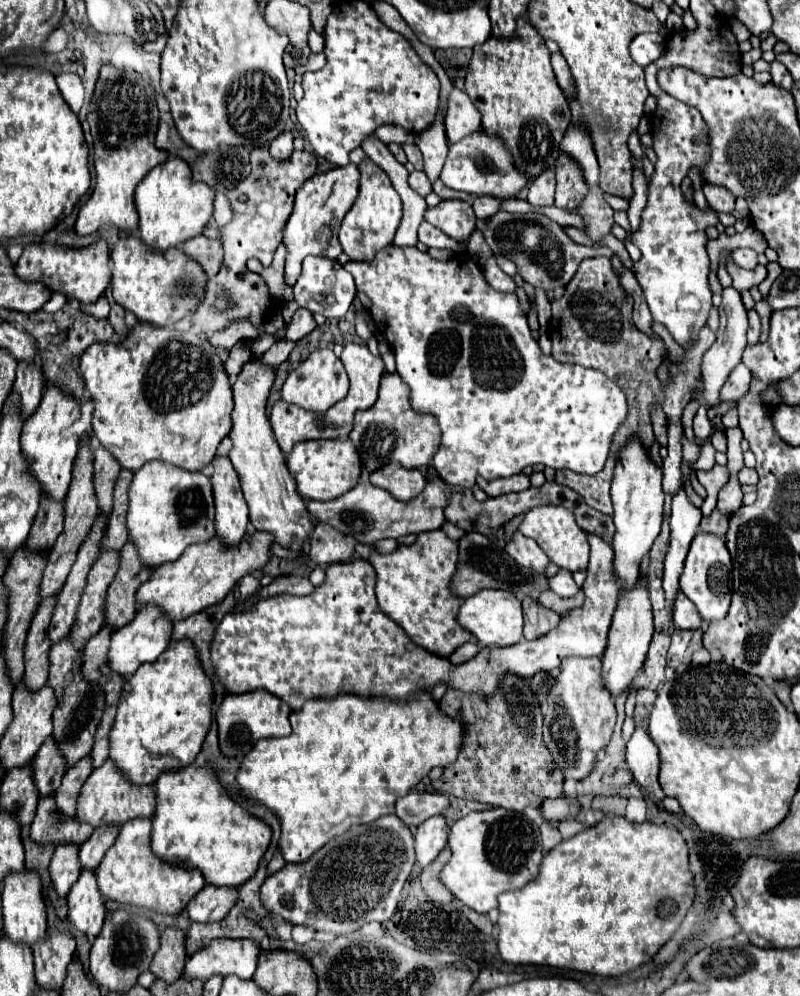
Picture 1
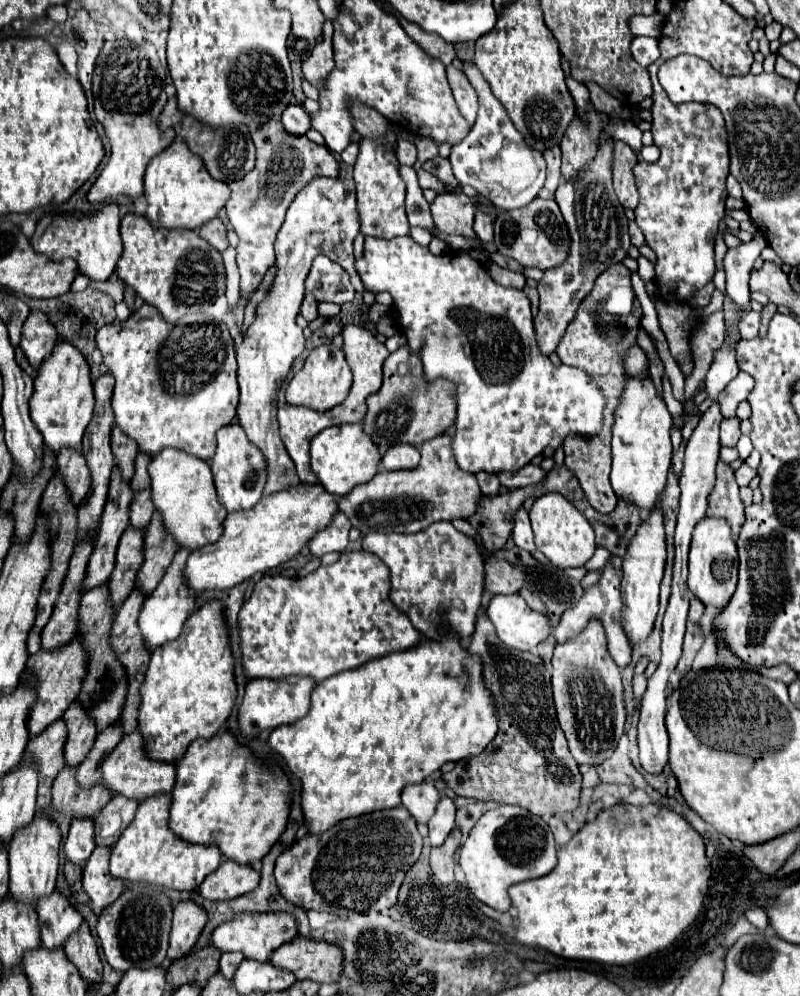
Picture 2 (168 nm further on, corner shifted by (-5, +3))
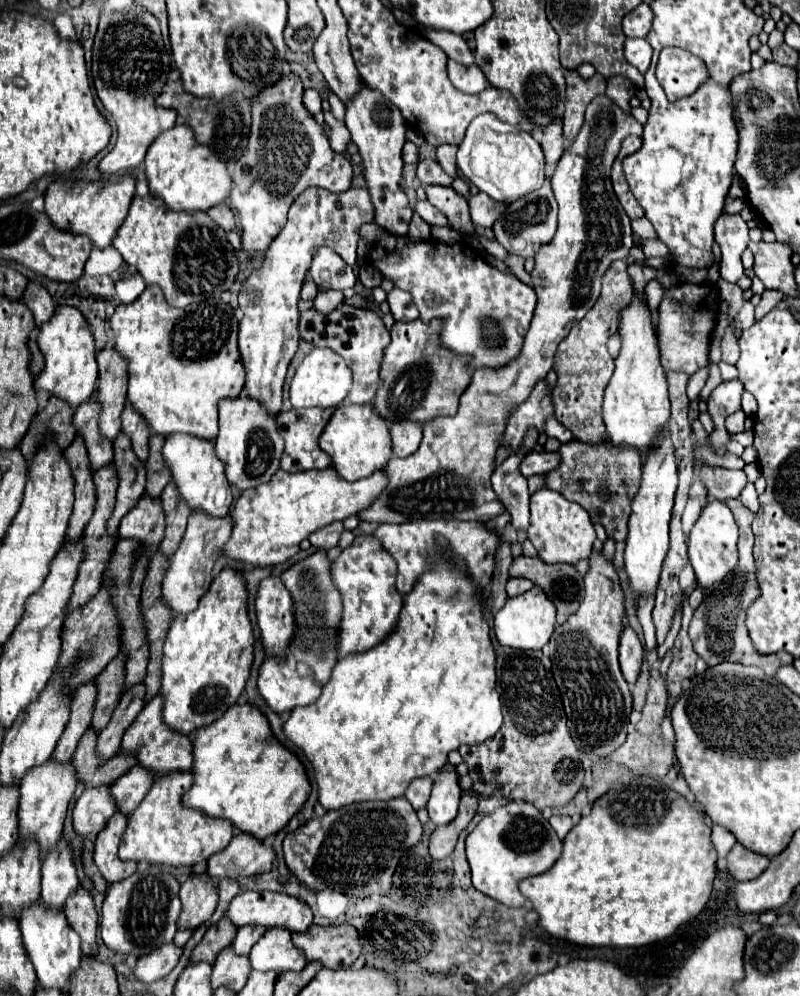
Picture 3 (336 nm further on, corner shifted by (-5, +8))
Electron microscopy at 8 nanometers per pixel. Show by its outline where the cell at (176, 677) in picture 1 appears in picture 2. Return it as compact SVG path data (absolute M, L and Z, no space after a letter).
M220 601L204 603L184 623L178 639L152 651L152 661L140 687L140 695L142 707L138 725L146 739L150 759L176 763L194 739L210 739L218 733L230 717L238 697L228 625Z

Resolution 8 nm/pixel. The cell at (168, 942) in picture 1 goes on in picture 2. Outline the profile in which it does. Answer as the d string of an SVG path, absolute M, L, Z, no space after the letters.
M180 901L174 907L168 957L180 959L182 955L190 953L192 945L200 937L200 931L204 929L206 921L208 921L208 915L204 915L204 907L196 905L194 901Z

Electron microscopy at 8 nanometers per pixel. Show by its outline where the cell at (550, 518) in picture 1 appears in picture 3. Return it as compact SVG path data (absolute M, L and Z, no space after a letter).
M540 488L530 498L530 528L528 528L528 540L536 546L538 556L546 564L576 564L582 558L588 558L592 552L592 544L596 540L594 524L590 520L590 514L576 502L566 500L560 492L550 488Z

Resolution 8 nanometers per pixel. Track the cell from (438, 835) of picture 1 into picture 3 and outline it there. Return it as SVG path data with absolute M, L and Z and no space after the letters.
M446 764L434 780L432 796L430 796L428 806L426 806L430 820L436 826L450 824L458 814L458 800L460 800L458 774L454 772L452 764Z

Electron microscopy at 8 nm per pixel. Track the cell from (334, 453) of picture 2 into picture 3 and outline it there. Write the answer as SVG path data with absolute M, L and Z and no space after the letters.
M342 404L334 410L330 422L320 436L320 450L332 458L332 468L342 480L354 482L366 478L376 470L384 468L392 456L388 424L382 422L382 418L372 410L372 406Z

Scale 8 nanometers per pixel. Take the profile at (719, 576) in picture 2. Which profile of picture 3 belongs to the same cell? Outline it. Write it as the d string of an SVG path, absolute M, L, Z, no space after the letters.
M720 500L708 502L706 508L702 510L698 522L694 524L694 528L690 532L690 542L688 542L688 558L696 572L696 580L698 580L700 588L706 590L706 588L714 586L716 582L724 580L724 576L736 568L736 564L738 564L736 540L738 540L738 526L736 526L728 506L722 504Z

